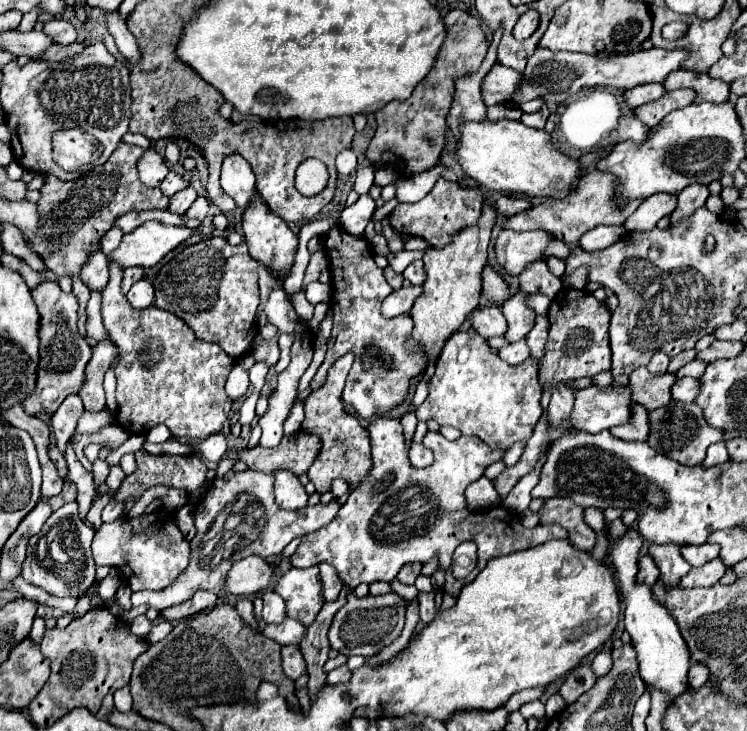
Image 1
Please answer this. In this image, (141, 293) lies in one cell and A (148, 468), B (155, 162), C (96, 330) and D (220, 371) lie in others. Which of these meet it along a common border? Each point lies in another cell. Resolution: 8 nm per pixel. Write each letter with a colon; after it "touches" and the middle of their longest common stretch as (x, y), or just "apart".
A: apart
B: apart
C: apart
D: touches (136, 307)

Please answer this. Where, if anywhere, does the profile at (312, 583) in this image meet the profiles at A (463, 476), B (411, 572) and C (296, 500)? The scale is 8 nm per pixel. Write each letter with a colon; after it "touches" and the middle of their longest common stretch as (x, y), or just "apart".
A: touches (304, 568)
B: apart
C: apart

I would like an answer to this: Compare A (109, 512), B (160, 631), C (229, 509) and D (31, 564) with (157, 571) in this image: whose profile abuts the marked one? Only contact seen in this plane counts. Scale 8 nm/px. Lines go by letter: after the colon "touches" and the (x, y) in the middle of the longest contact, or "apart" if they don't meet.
A: touches (113, 520)
B: apart
C: touches (174, 579)
D: touches (91, 549)

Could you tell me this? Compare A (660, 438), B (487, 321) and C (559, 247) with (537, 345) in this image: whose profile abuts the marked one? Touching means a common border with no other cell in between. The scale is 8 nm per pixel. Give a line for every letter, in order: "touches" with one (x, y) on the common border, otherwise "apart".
A: apart
B: apart
C: apart

